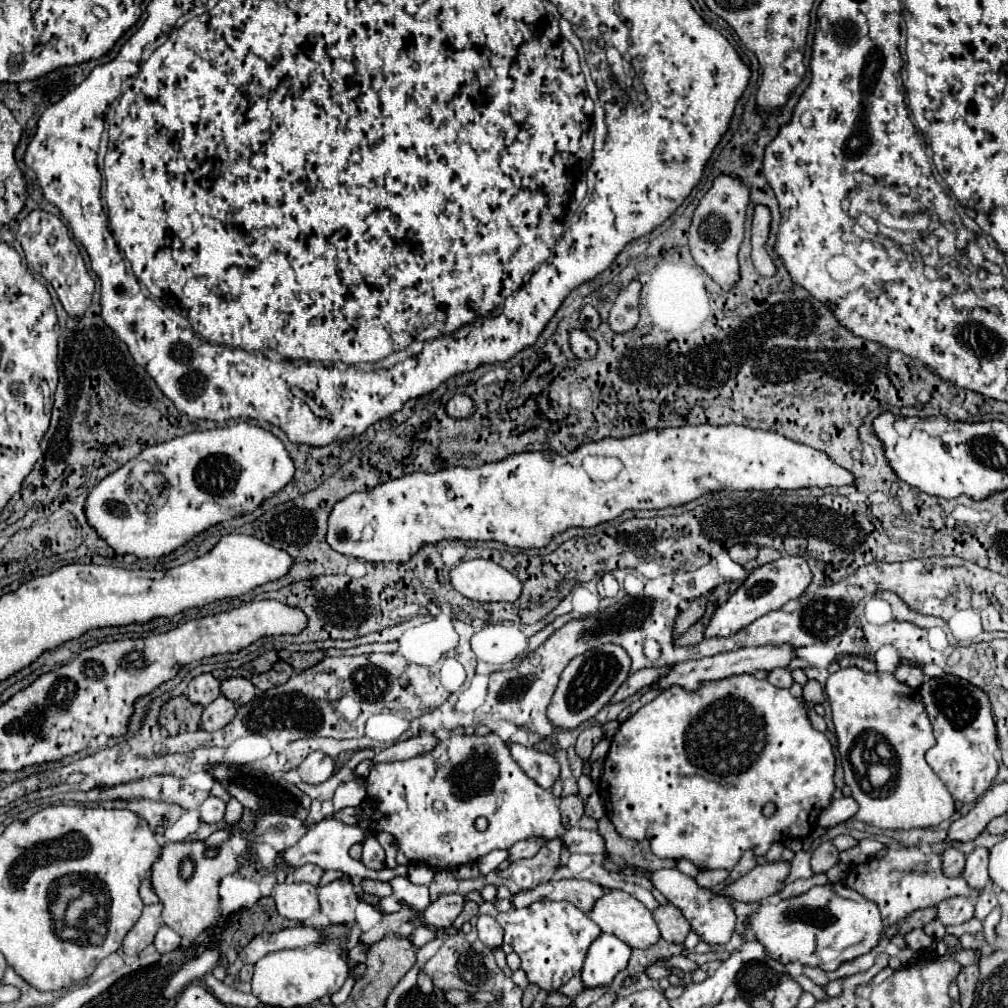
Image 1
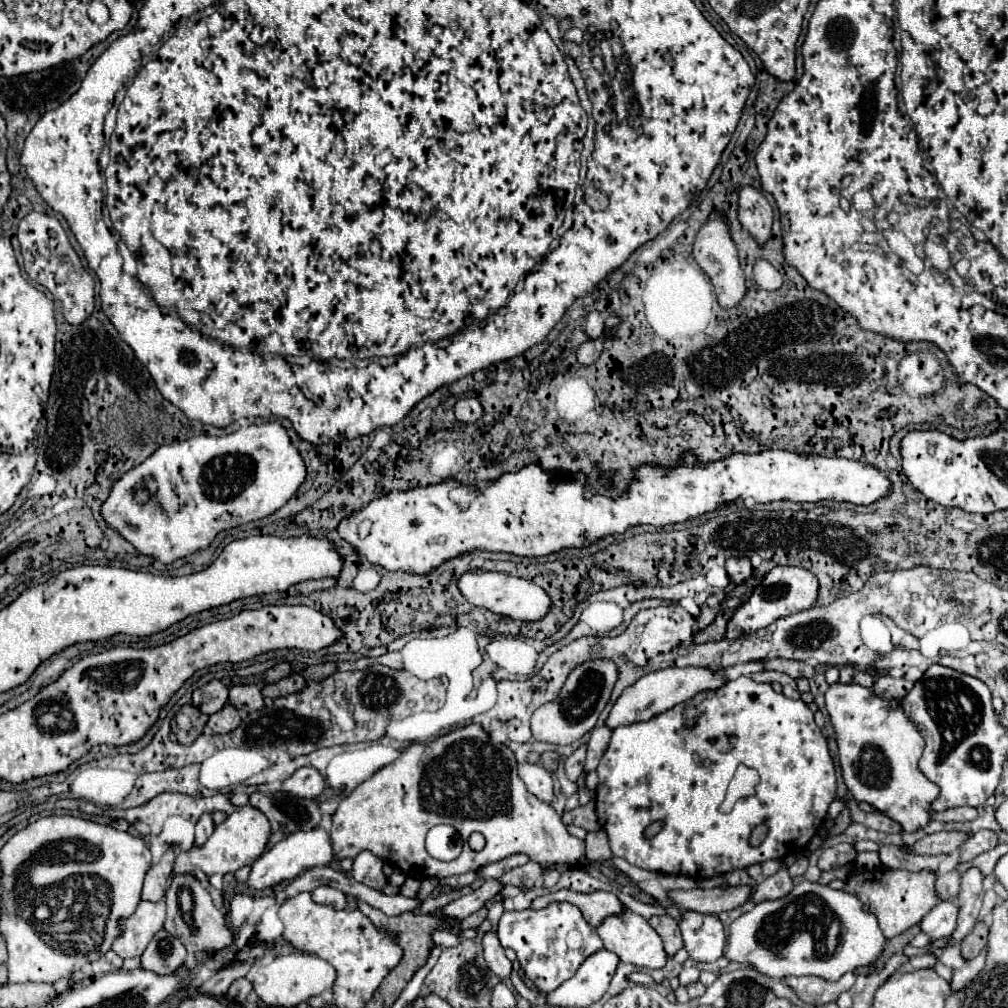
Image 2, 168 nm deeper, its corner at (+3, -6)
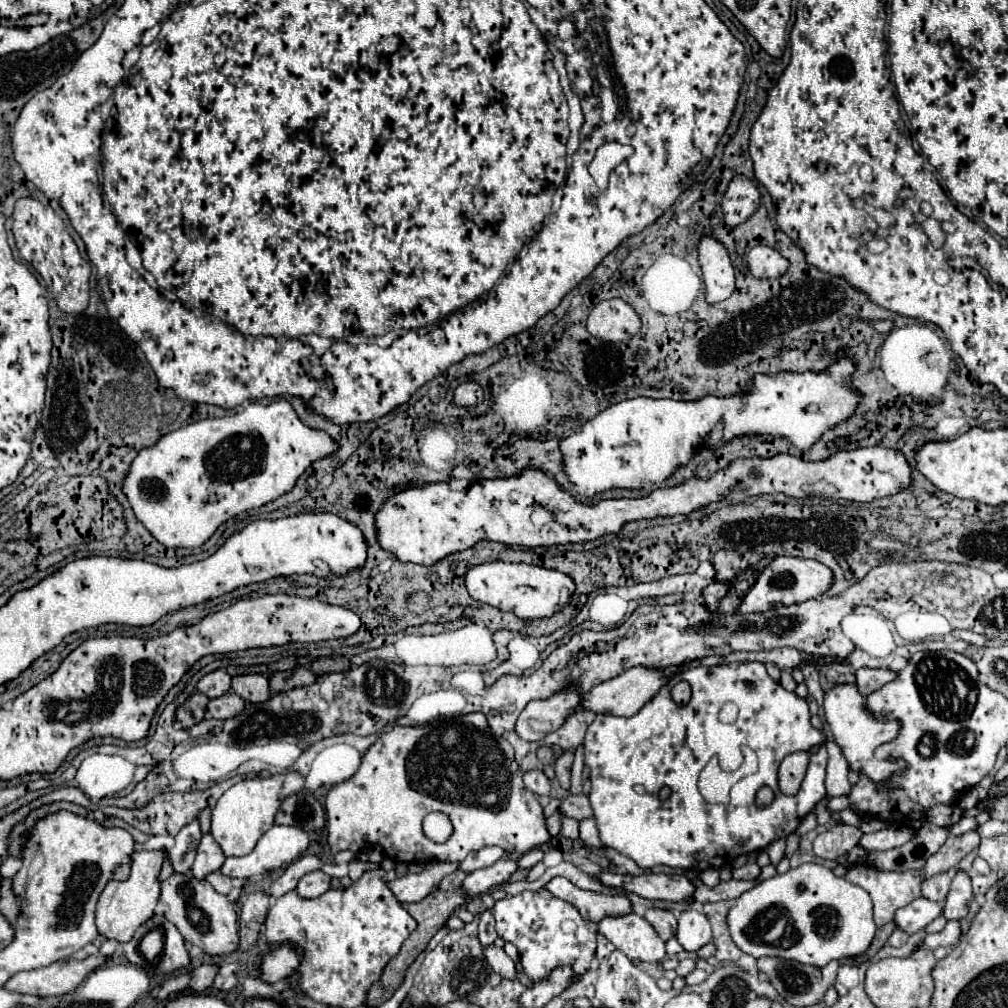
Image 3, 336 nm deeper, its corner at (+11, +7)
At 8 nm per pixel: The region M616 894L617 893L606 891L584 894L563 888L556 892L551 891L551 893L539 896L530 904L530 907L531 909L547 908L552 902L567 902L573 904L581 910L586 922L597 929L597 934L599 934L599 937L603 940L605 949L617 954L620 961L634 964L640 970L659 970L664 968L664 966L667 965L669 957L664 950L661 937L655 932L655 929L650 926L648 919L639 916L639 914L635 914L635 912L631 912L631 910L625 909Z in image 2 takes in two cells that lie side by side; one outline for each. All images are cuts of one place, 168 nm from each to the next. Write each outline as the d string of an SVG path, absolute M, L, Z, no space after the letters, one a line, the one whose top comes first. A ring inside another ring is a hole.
M563 888L556 892L551 891L551 893L539 896L530 904L530 907L531 909L542 909L547 908L552 902L567 902L577 906L586 922L597 929L605 918L616 916L626 910L616 894L606 891L584 894Z
M626 909L621 914L605 918L597 928L597 934L603 940L605 949L617 954L620 961L634 964L640 970L659 970L667 965L669 957L664 950L661 937L650 926L648 919L631 910Z

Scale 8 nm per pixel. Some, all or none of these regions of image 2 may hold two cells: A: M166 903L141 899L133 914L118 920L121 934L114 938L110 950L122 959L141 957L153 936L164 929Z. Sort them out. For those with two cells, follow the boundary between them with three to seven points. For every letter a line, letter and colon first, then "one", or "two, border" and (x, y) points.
A: one

